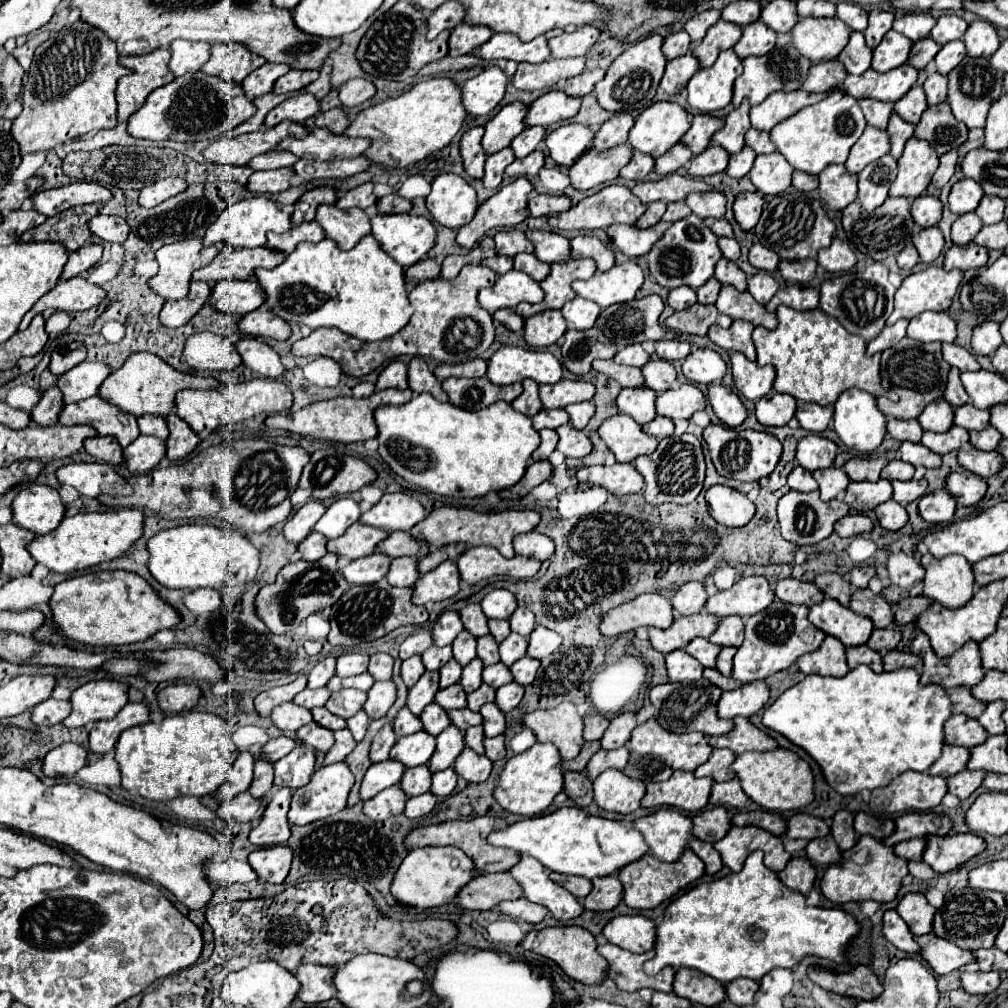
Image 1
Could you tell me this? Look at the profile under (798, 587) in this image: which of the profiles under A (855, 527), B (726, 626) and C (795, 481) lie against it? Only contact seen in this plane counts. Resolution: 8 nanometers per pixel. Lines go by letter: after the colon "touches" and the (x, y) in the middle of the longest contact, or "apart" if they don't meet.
A: apart
B: apart
C: apart

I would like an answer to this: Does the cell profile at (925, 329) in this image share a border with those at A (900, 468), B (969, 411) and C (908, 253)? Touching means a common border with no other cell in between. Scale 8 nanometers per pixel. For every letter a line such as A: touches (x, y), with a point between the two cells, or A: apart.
A: apart
B: apart
C: apart

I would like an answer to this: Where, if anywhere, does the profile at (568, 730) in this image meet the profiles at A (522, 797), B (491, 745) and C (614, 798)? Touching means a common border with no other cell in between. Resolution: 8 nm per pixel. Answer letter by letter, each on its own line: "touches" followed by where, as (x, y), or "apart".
A: touches (552, 744)
B: apart
C: apart

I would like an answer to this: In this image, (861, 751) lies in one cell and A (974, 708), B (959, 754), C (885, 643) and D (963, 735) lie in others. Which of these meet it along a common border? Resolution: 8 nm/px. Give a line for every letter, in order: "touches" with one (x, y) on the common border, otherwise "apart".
A: touches (951, 701)
B: touches (937, 758)
C: apart
D: touches (943, 728)

